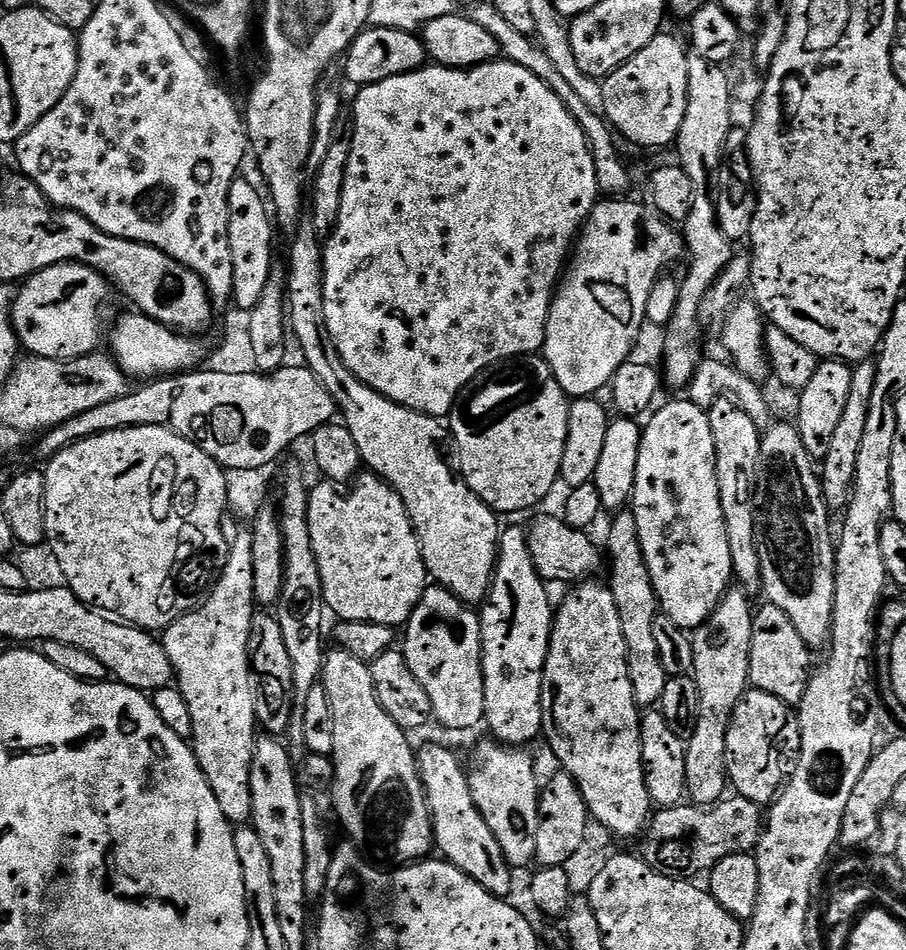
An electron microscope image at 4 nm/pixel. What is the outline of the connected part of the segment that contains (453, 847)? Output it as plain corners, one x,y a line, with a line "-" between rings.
428,744
424,749
419,749
418,763
432,811
432,835
438,852
440,848
439,855
474,878
474,882
478,882
478,886
490,894
501,898
511,897
514,870
506,862
502,846
498,846
494,834
490,834
486,818
482,818
478,806
474,806
466,768
460,765
459,758
444,744

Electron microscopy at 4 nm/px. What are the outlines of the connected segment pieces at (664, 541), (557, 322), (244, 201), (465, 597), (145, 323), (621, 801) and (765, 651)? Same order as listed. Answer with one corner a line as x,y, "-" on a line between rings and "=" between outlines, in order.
672,400
665,408
659,408
647,417
648,425
645,423
642,428
644,437
638,450
638,474
630,511
638,522
638,538
642,542
642,554
656,591
659,611
669,616
679,628
695,630
710,618
734,580
730,542
726,538
726,522
718,490
714,434
703,407
700,409
688,400
=
604,198
596,203
592,208
592,213
582,225
582,231
578,236
578,243
574,248
574,255
571,257
570,263
566,268
566,275
559,281
558,287
552,298
550,306
550,314
546,322
546,338
542,355
547,360
550,370
554,374
554,378
558,378
558,382
562,386
562,390
569,398
577,397
595,397
599,388
607,389
611,385
614,374
618,370
618,366
622,366
625,360
633,355
632,347
636,344
636,339
640,336
640,327
645,327
646,321
646,298
650,298
650,290
656,285
656,281
665,275
666,270
675,260
683,261
686,256
686,245
683,235
668,220
661,218
647,203
635,204
629,198
=
237,178
230,186
228,199
228,237
230,258
234,258
234,286
231,299
236,300
237,309
251,310
256,307
266,287
267,278
274,261
272,255
272,228
274,220
269,205
261,192
244,178
=
311,215
300,218
300,227
295,229
296,238
292,242
292,254
286,258
287,265
287,299
286,319
290,325
291,335
296,335
300,343
300,352
304,355
303,363
326,386
326,390
336,399
336,407
342,422
354,434
354,442
358,442
360,459
368,464
373,473
381,476
388,485
402,498
406,510
416,527
416,537
420,543
420,553
429,577
439,587
453,592
459,600
469,606
476,606
488,597
492,585
492,576
496,572
496,557
500,546
502,524
499,524
497,513
487,508
482,501
468,489
467,484
444,461
436,439
440,436
441,421
434,416
426,416
423,412
415,412
401,404
395,404
382,393
374,391
365,384
361,377
354,375
342,362
338,350
334,346
334,338
330,338
330,330
326,326
326,310
324,309
324,249
322,237
317,232
=
128,310
128,313
112,328
112,349
110,355
117,366
130,378
163,378
190,372
201,367
206,349
196,341
197,337
185,334
175,328
167,328
157,320
=
596,582
577,583
554,612
542,682
542,736
557,754
563,771
577,784
589,817
603,831
605,828
616,836
636,836
649,827
654,812
644,781
640,741
642,709
634,698
634,686
630,682
626,638
622,634
622,618
614,594
607,583
592,583
=
765,603
763,607
757,607
752,618
748,683
755,691
770,694
786,705
799,706
814,671
813,649
806,646
786,610
770,603

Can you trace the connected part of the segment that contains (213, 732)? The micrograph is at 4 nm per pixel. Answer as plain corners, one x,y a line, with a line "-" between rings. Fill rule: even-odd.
245,530
230,540
228,560
220,569
216,583
199,608
179,616
176,621
163,629
162,643
172,663
175,683
181,694
185,696
193,718
193,732
190,739
192,751
200,769
206,774
206,782
210,782
210,790
214,790
214,798
218,798
218,806
222,806
222,814
226,814
229,824
244,826
252,819
252,795
250,794
250,768
252,755
258,739
258,721
256,719
256,689
250,663
248,643
254,609
257,607
254,588
254,554
252,553
252,533

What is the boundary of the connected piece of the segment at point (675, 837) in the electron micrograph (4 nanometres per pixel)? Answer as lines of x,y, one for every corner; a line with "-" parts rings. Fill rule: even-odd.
732,794
707,806
681,802
673,808
660,808
655,813
650,824
652,840
646,841
638,852
655,872
676,880
691,881
700,878
696,876
711,873
722,858
730,858
736,852
755,853
765,827
766,816
761,805
745,796

